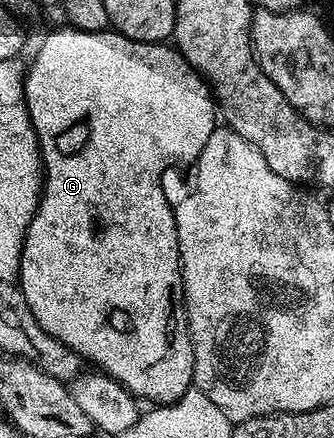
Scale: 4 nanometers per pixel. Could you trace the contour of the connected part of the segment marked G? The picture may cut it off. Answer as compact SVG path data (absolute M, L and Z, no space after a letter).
M61 25L58 31L53 31L41 44L37 47L37 52L33 55L33 64L28 64L25 72L25 108L29 114L31 125L37 134L37 144L41 150L41 165L43 168L43 186L41 189L41 204L37 207L35 217L31 221L31 225L25 234L25 240L21 246L21 269L19 272L19 286L23 297L27 301L27 305L31 305L31 313L35 313L35 321L39 321L39 325L47 333L51 333L51 337L55 337L59 341L63 341L63 345L67 345L75 354L80 355L82 360L94 363L94 368L100 369L104 374L109 375L116 381L121 383L128 390L130 395L138 400L150 399L150 404L164 405L173 403L176 399L181 399L183 393L187 393L191 389L193 383L193 346L191 345L191 337L189 336L189 322L185 316L185 290L183 289L183 277L181 276L181 254L179 253L179 241L177 240L177 217L175 214L174 204L169 204L169 199L165 196L165 187L161 184L161 178L165 175L165 170L168 167L177 167L180 163L196 164L197 158L203 153L203 145L207 145L207 141L211 137L211 133L218 126L219 111L215 106L215 96L206 80L198 73L192 65L187 62L177 50L176 46L170 45L168 42L163 43L140 43L134 39L128 39L125 35L120 35L118 31L112 29L108 31L96 31L95 33L87 33L80 31L68 25Z

